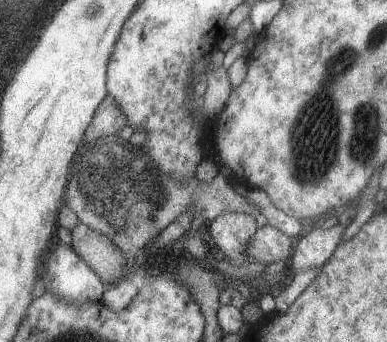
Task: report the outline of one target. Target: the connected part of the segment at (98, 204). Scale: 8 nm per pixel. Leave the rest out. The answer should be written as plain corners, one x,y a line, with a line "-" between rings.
120,135
82,143
72,162
72,174
66,189
65,205
76,213
79,223
108,235
124,254
130,251
139,254
146,247
146,243
189,210
194,213
194,217
200,216
210,221
233,212
254,215
259,213
257,210
254,211
254,205
235,191
223,175
215,176
207,184
198,180
196,175
178,179
154,166
144,147
135,147
128,140
123,140

